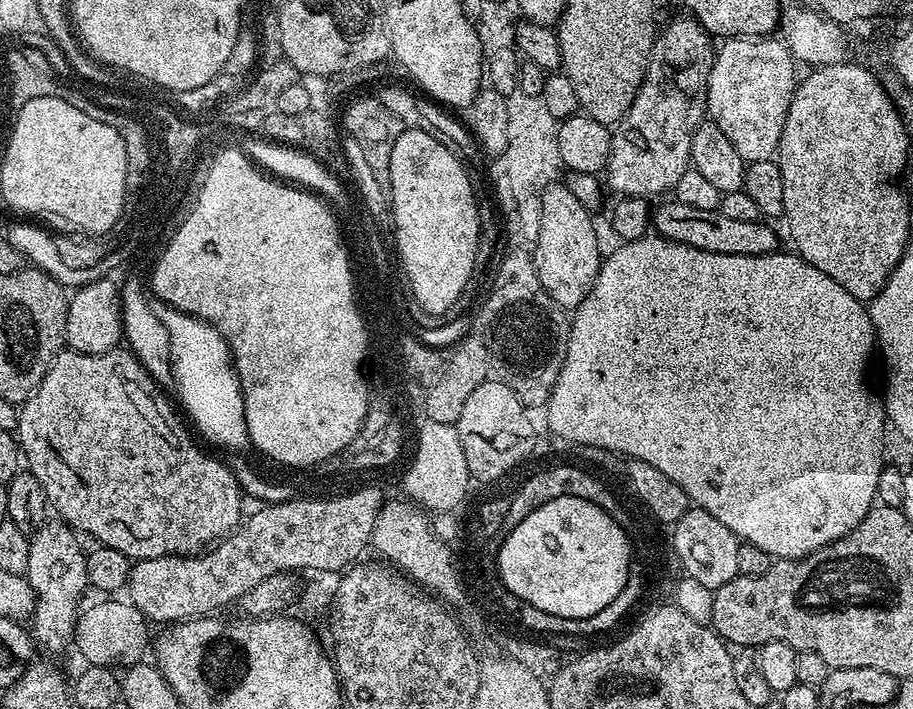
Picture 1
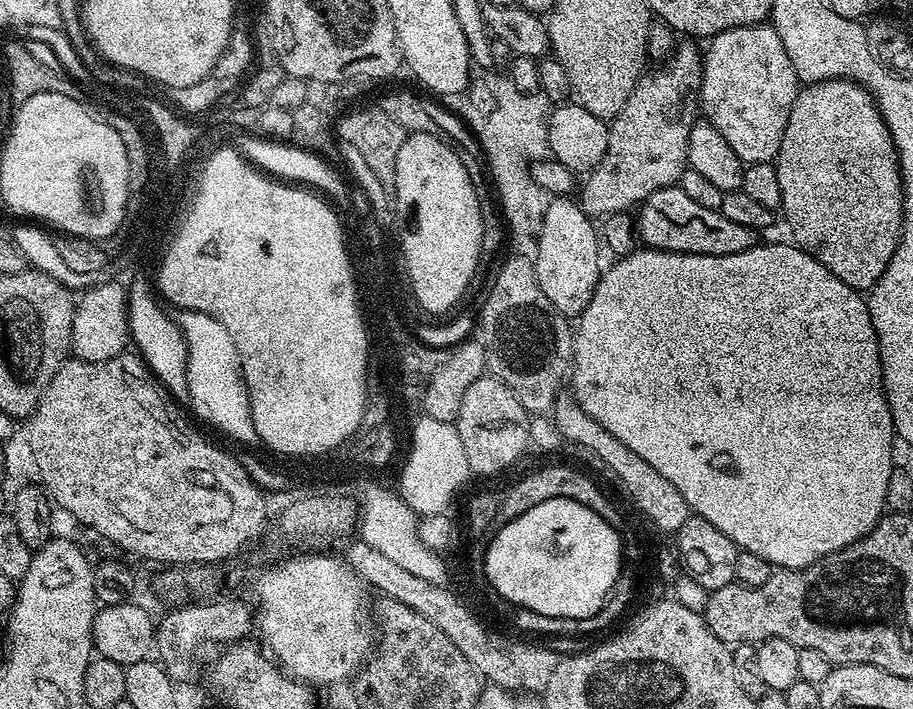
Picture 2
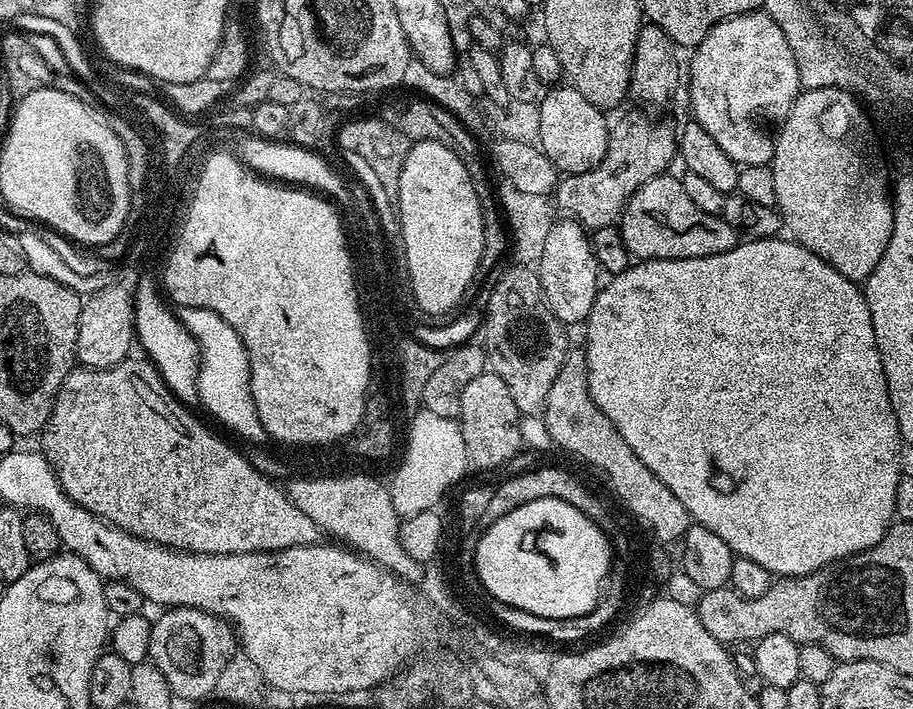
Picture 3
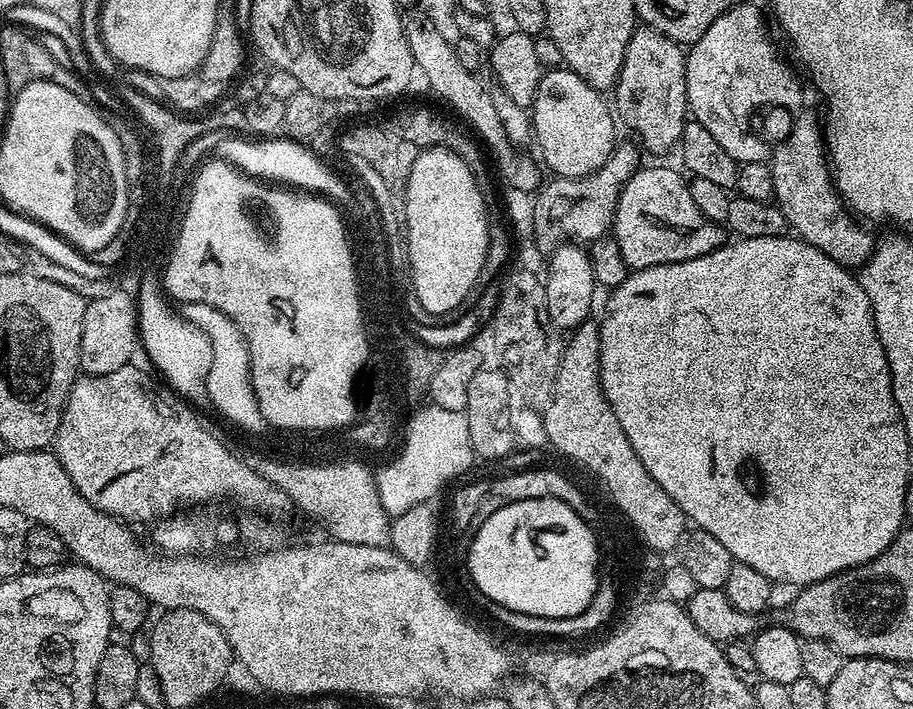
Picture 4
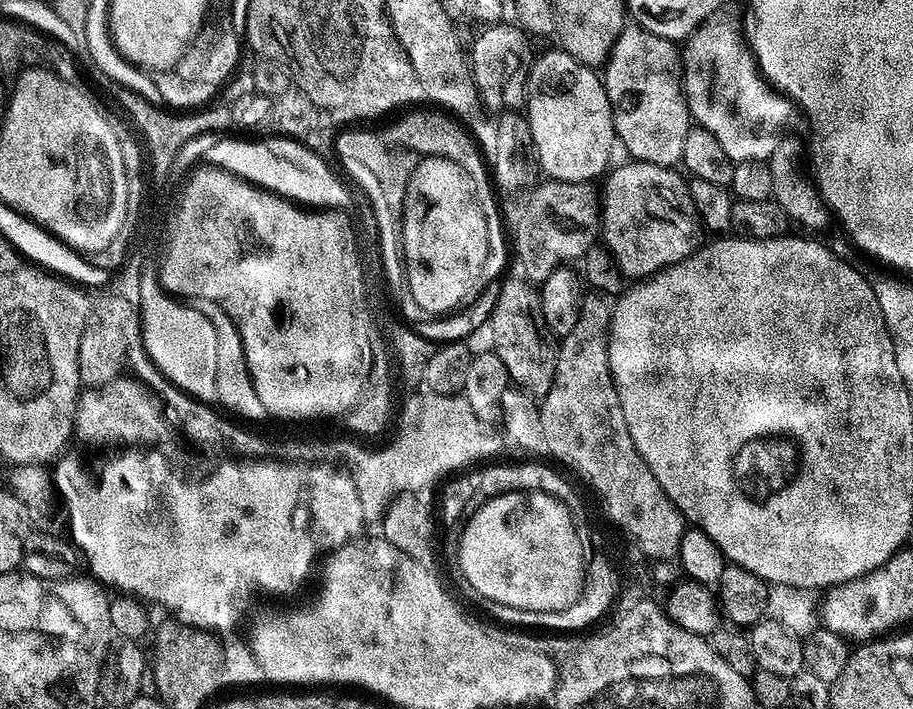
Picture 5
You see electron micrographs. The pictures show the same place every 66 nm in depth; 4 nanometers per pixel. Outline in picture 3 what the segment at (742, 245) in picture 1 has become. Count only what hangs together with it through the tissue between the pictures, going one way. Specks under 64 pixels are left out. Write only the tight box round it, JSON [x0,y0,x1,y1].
[618,174,741,260]

